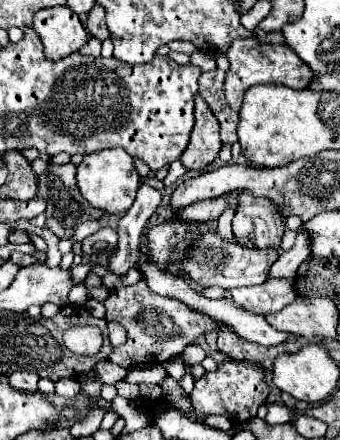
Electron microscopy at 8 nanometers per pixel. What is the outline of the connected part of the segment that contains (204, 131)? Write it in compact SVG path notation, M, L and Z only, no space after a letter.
M197 92L195 96L195 128L189 140L189 146L185 148L185 154L181 156L181 162L187 170L201 170L207 164L211 164L219 150L219 122L213 116L211 108L203 100L203 96Z

